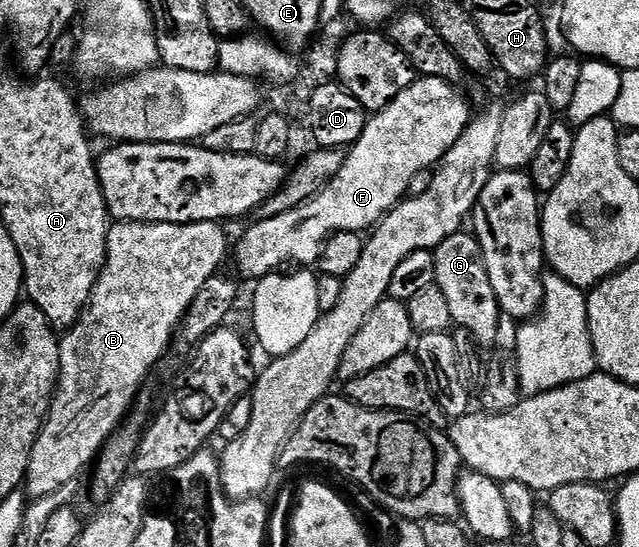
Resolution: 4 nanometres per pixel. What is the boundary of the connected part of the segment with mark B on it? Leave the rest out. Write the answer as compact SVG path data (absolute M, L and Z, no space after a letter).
M115 221L113 225L111 225L110 231L108 232L108 236L106 237L106 263L104 264L104 268L100 272L100 276L96 282L96 288L92 292L92 296L90 297L89 303L85 310L82 311L82 317L78 319L78 323L75 326L71 326L69 330L65 331L61 335L60 341L58 343L58 347L60 348L60 372L58 373L58 386L54 390L54 398L50 401L50 410L46 414L46 422L42 426L42 431L40 432L40 436L36 440L36 444L32 448L32 456L28 460L28 468L26 469L26 480L24 483L24 490L27 495L31 499L43 498L44 496L51 496L52 493L56 492L58 488L63 488L64 484L68 484L69 482L75 481L79 476L78 473L81 472L82 469L85 468L86 465L89 467L91 463L97 459L98 455L101 454L103 446L105 446L107 440L109 440L111 434L115 433L123 425L124 419L122 417L125 416L126 413L130 410L130 405L134 402L134 397L138 394L138 389L142 386L142 381L145 380L146 377L150 374L150 369L153 368L154 365L157 364L158 361L162 358L162 353L165 352L166 349L171 349L172 339L175 337L178 325L182 323L182 317L184 316L184 312L188 312L188 304L192 304L192 300L196 300L196 292L200 292L200 287L204 284L204 280L208 280L212 277L212 275L219 273L223 269L222 261L225 258L228 258L228 250L226 254L226 234L222 231L223 227L219 225L217 222L189 222L188 224L184 224L181 226L180 224L172 224L171 222L119 222Z

